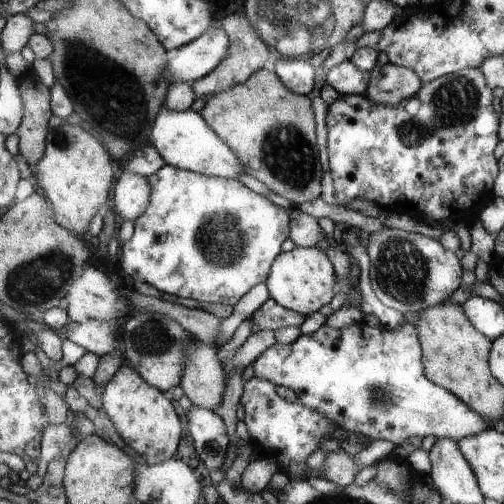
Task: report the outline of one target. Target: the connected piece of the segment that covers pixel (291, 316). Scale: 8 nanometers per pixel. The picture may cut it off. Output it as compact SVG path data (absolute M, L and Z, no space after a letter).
M273 298L261 304L250 316L250 324L255 330L271 330L276 332L279 328L295 326L299 328L307 316L300 316L291 310L280 306Z

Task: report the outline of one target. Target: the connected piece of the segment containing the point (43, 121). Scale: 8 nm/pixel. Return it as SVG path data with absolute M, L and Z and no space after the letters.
M33 69L17 80L24 106L24 118L15 132L19 138L18 154L28 165L35 167L44 158L46 135L50 129L50 89L40 81Z

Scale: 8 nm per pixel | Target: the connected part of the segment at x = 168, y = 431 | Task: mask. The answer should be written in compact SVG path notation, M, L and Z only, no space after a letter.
M127 363L118 368L104 387L103 408L124 442L150 465L170 460L182 438L182 424L172 402L162 394L161 389L154 388L136 368Z

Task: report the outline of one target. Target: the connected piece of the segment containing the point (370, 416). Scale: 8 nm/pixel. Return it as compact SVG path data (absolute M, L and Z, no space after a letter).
M407 322L395 330L387 329L384 325L371 327L365 323L341 329L324 324L314 333L300 335L292 344L284 346L275 342L262 354L255 355L254 363L253 376L259 375L272 384L291 389L300 404L306 405L306 408L329 416L338 428L356 435L362 434L370 440L386 440L395 446L404 444L412 436L448 436L457 441L497 427L494 420L490 420L477 409L470 408L460 397L454 396L449 389L434 384L425 375L423 350L417 327Z

